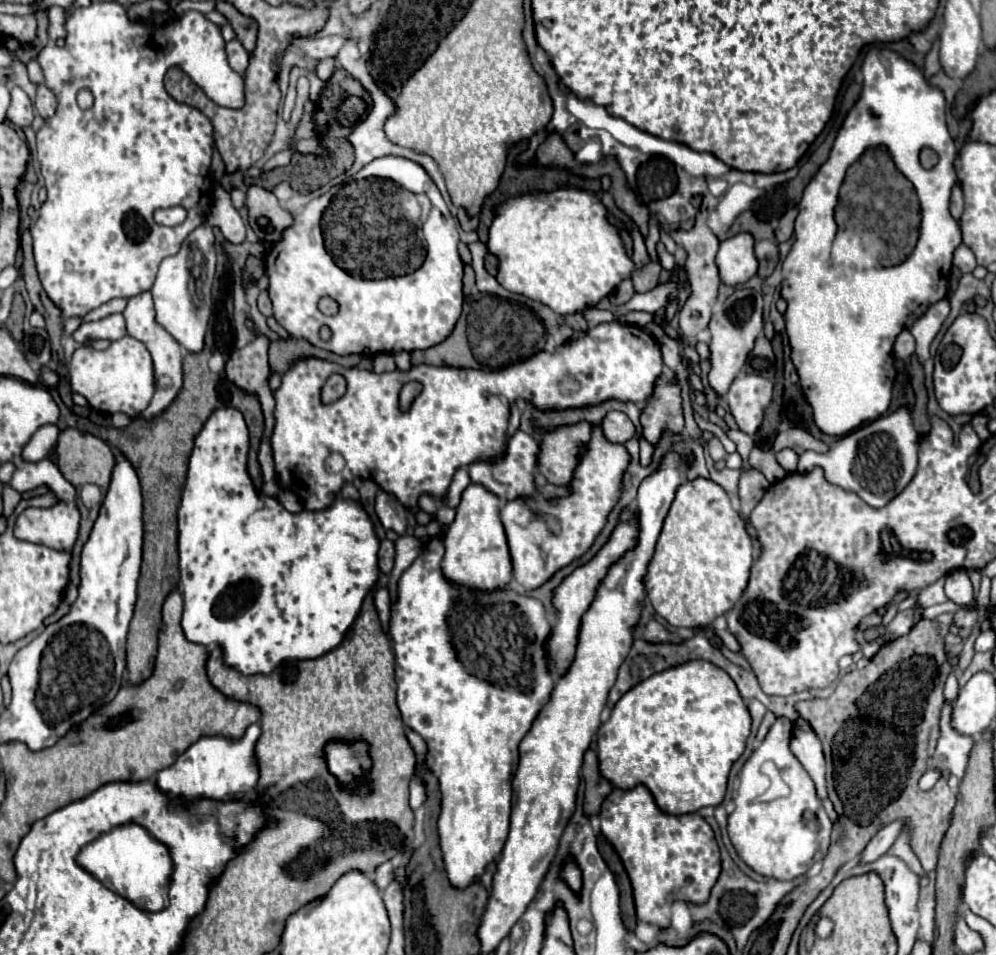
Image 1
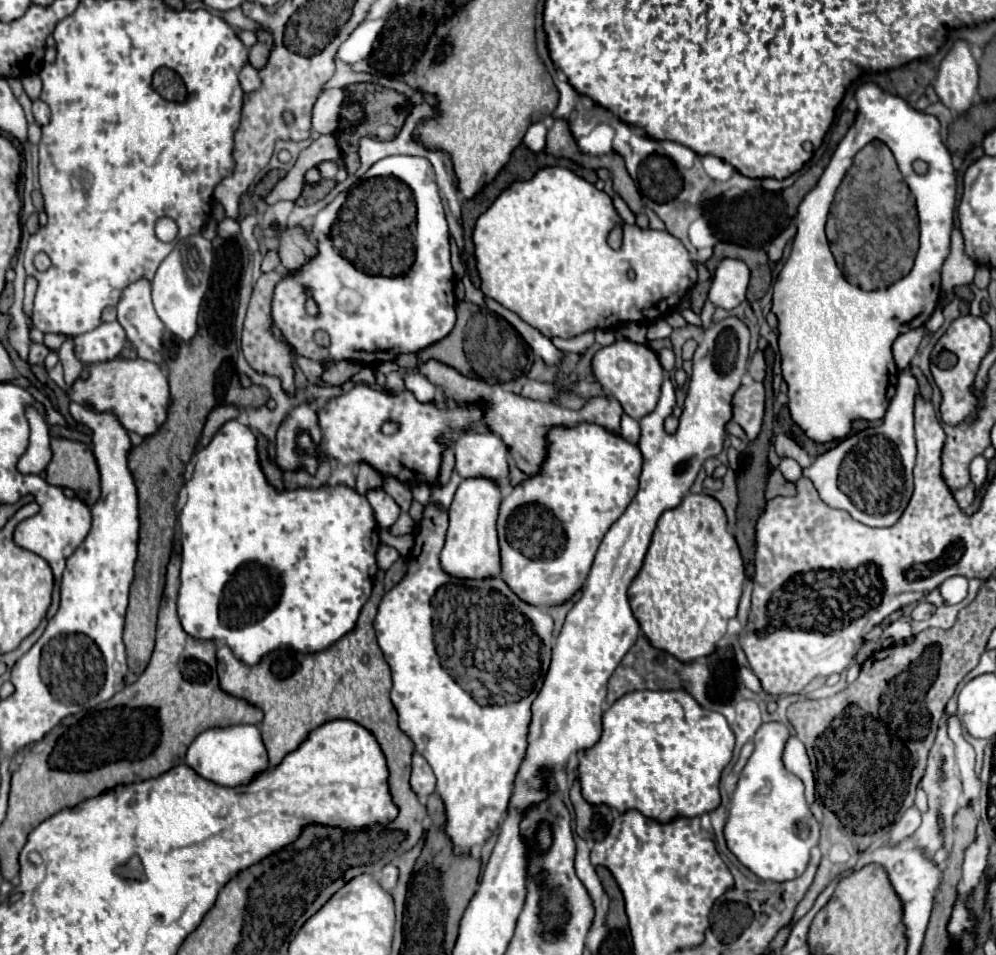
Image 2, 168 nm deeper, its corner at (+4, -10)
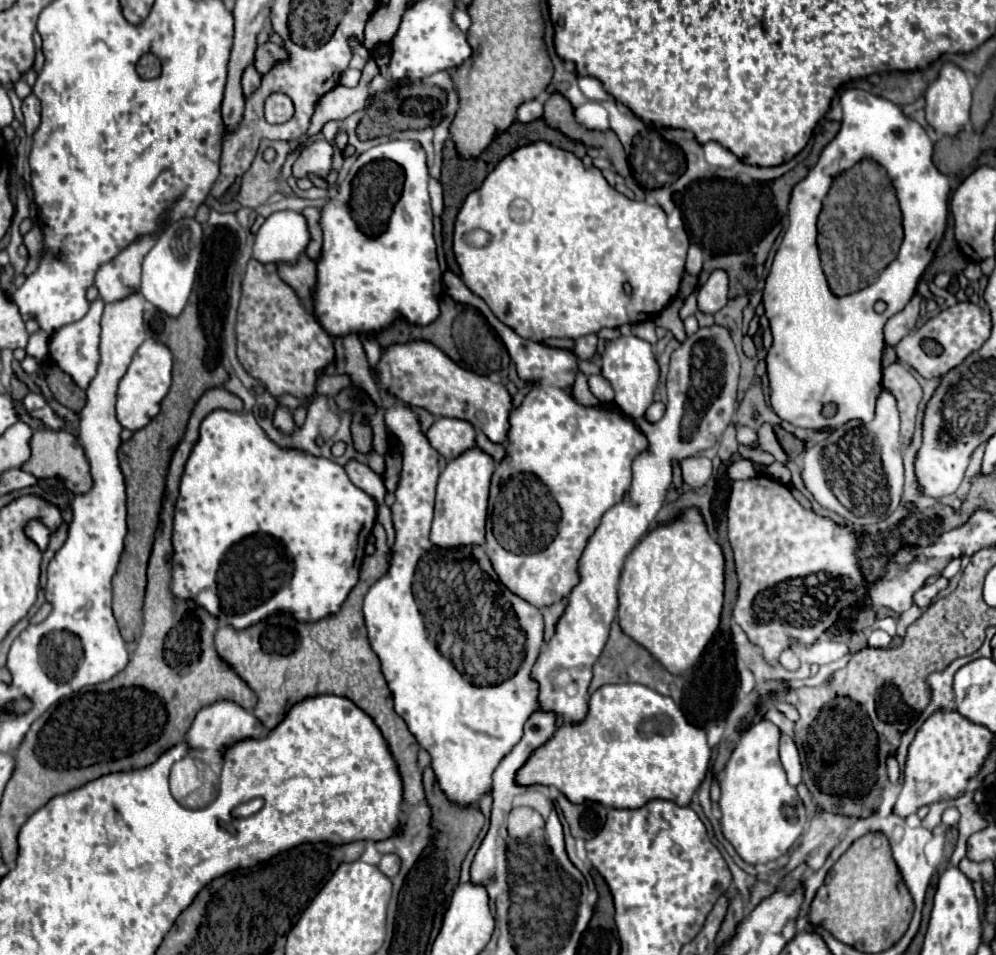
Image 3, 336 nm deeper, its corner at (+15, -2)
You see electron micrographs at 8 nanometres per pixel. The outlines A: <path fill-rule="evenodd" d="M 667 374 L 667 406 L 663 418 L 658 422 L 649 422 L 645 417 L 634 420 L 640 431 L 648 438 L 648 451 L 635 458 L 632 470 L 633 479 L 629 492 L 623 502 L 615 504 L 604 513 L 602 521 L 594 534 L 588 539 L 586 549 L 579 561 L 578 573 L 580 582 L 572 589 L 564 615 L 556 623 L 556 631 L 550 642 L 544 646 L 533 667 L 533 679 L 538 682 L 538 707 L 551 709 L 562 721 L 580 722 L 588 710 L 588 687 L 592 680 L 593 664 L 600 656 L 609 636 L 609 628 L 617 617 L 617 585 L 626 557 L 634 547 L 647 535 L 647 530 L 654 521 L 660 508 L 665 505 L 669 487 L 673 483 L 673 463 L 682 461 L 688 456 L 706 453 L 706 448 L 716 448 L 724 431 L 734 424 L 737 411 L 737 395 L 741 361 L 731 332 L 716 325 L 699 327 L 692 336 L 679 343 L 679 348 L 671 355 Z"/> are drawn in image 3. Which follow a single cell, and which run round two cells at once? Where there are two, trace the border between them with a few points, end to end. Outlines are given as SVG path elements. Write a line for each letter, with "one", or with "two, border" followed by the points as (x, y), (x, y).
A: one

